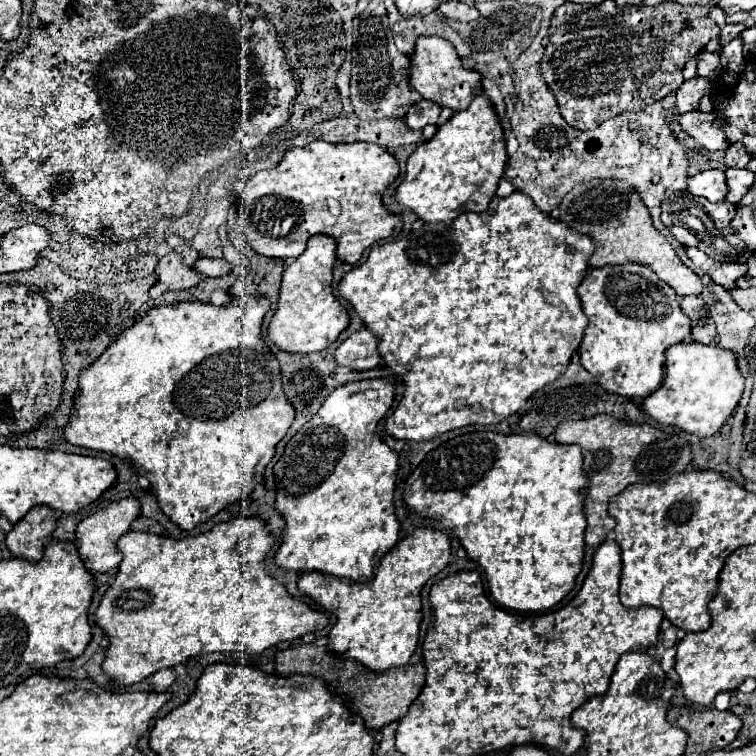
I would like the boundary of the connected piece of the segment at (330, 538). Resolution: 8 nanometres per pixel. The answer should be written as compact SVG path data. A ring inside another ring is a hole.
M374 378L344 384L336 388L320 406L318 414L290 438L284 454L274 466L276 510L286 522L282 544L272 556L278 568L322 572L354 582L368 582L374 578L380 558L398 542L400 532L392 506L398 456L376 434L376 426L386 416L392 402L394 384L390 380Z

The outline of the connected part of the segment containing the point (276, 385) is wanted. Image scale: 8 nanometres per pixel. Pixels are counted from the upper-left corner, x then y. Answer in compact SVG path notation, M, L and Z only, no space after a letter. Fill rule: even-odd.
M244 296L238 300L232 300L226 306L212 306L202 302L178 302L170 306L156 306L152 308L140 322L136 322L132 328L126 328L124 334L116 338L114 344L110 344L98 360L94 360L84 372L80 372L80 392L74 398L74 414L70 416L70 422L62 430L64 440L68 440L74 446L84 446L90 450L114 454L120 460L128 462L134 472L148 478L150 490L158 500L160 510L182 530L192 530L194 526L210 520L216 512L226 508L228 504L234 504L238 498L244 498L254 484L262 483L264 468L274 456L276 444L286 436L288 428L294 422L292 404L288 404L282 384L280 384L280 366L274 360L274 354L264 344L260 326L262 318L268 312L270 304L268 300L260 296Z

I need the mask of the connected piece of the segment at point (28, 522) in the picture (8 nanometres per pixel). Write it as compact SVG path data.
M36 506L18 524L12 526L12 530L6 534L6 546L16 558L38 562L54 528L54 510Z

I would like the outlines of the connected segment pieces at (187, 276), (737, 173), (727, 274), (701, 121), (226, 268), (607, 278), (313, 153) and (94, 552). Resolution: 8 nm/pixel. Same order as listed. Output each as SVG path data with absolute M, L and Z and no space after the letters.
M170 252L156 264L156 282L166 284L168 290L186 290L196 286L202 276L196 276L192 268L182 264L182 256L176 252Z
M728 168L726 170L726 186L728 186L726 202L736 204L740 200L740 196L744 196L744 192L748 192L748 188L752 184L754 184L754 172L738 170L738 168Z
M686 248L686 252L688 252L688 258L690 258L700 270L704 270L704 274L708 274L716 284L724 286L726 290L734 288L736 278L740 278L742 274L746 274L746 268L744 268L742 262L732 262L732 264L716 262L716 260L712 260L710 256L706 256L704 252L700 252L698 248Z
M688 112L678 118L680 128L694 138L696 144L700 144L704 150L726 150L730 146L728 140L724 140L724 134L720 128L716 128L716 114L702 114L702 112Z
M198 258L194 270L200 272L204 278L220 278L230 272L230 264L226 260L212 260L212 258Z
M624 264L592 268L580 282L578 296L582 300L582 310L588 316L588 326L578 348L582 366L606 392L628 398L646 398L648 394L652 394L664 378L664 350L690 336L690 320L688 316L684 316L684 312L680 312L676 292L672 292L668 284L658 280L658 276L650 268L644 268L640 264Z
M318 140L308 144L306 148L292 148L284 154L282 162L276 168L262 170L248 180L234 182L232 192L240 200L238 220L244 226L244 238L258 254L286 260L300 256L310 236L326 234L336 240L338 260L356 264L368 246L398 234L402 228L402 220L382 206L382 192L390 182L394 182L398 172L400 168L394 156L370 142L328 144Z
M122 498L118 502L110 502L106 508L100 508L96 514L84 518L76 528L76 546L84 566L92 574L106 574L114 570L122 556L116 552L116 542L130 530L130 522L140 514L140 504L136 498Z

